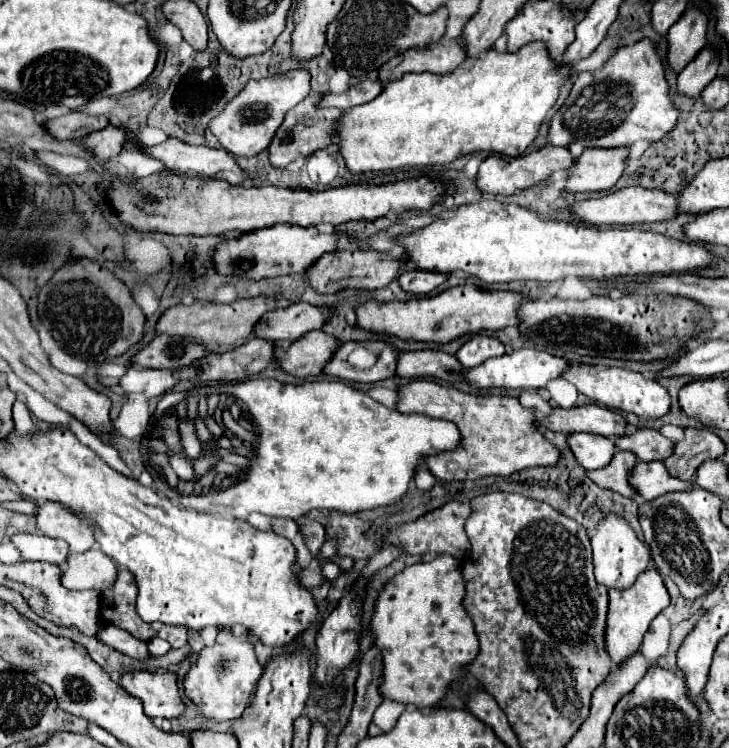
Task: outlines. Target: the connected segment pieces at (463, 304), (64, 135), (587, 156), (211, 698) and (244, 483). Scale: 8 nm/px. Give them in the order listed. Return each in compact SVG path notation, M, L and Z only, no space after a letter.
M460 285L450 287L438 295L422 297L422 299L410 299L406 303L402 301L368 301L360 307L356 307L356 323L354 327L366 329L366 331L378 331L384 335L394 335L404 341L428 341L428 343L448 343L456 337L478 333L478 331L496 331L504 329L508 325L516 323L516 307L526 299L520 293L510 291L482 291L474 285Z
M68 113L62 117L46 119L42 123L44 123L44 129L54 139L72 139L72 141L80 141L88 133L104 129L108 125L106 117L92 117L92 115L84 115L84 113Z
M584 149L570 167L568 193L590 193L610 189L624 171L628 149Z
M222 629L218 633L216 643L200 651L198 661L188 671L182 685L184 685L184 695L190 699L194 707L200 709L200 713L206 719L228 721L228 719L238 719L244 713L260 675L262 675L262 667L246 635L236 637L228 629Z
M246 379L242 383L224 383L220 391L234 395L252 415L260 431L256 447L256 461L244 479L224 491L200 495L192 509L206 513L220 513L222 517L246 519L250 513L264 513L272 517L296 519L312 509L358 513L382 505L396 505L408 491L410 479L426 457L444 451L454 451L462 445L458 427L450 421L432 419L426 415L404 415L388 409L342 381L306 381L302 385L280 385L274 379Z

